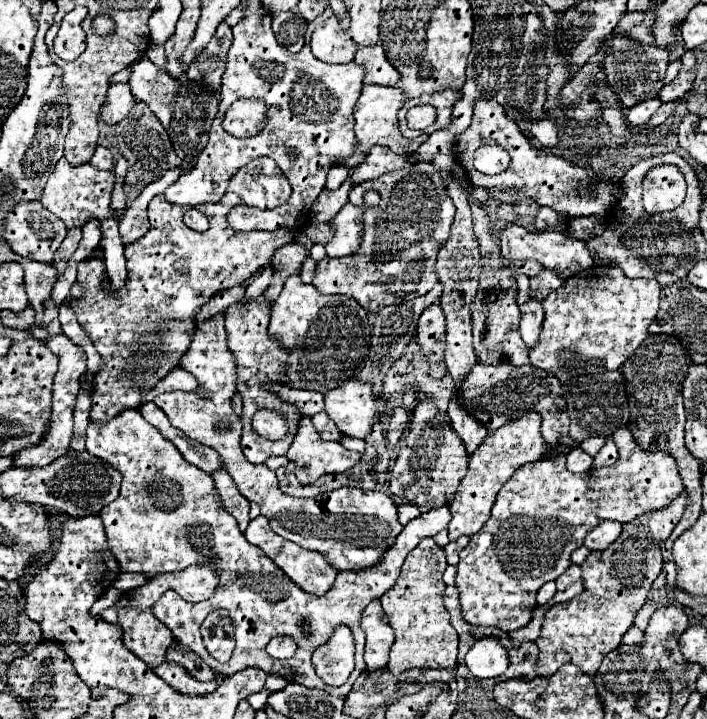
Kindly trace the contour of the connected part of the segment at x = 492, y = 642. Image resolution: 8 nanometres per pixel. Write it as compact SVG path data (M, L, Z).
M481 637L467 651L465 663L467 663L467 669L479 679L499 677L509 667L509 655L507 655L507 649L501 645L501 639Z

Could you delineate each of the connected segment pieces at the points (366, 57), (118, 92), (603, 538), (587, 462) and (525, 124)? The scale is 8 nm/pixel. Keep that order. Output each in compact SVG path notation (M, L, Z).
M371 45L371 47L359 49L357 55L355 55L355 63L365 67L363 83L395 87L399 83L399 79L401 79L397 69L387 61L381 45Z
M117 83L111 85L107 91L107 99L101 107L101 119L105 125L115 125L121 119L127 117L127 113L131 111L135 99L131 95L131 89L127 83Z
M599 521L597 527L593 527L587 537L585 537L585 547L591 549L591 551L601 551L601 549L607 549L615 539L617 535L621 533L621 523L617 521Z
M575 447L569 455L567 455L567 469L573 473L585 473L593 467L593 457L587 455L581 447Z
M541 119L541 121L521 121L519 123L523 131L533 133L545 147L555 147L557 145L557 129L551 119Z

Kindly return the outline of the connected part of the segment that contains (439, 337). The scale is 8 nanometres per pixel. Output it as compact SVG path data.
M439 303L429 305L429 309L425 309L423 315L419 317L417 339L423 347L423 353L435 367L435 373L431 373L431 375L435 379L443 377L443 365L435 357L435 347L439 347L439 343L445 343L445 315L443 315L443 309Z

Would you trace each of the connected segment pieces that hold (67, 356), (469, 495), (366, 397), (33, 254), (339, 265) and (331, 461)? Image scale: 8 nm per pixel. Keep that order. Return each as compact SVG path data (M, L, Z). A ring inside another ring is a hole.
M59 333L59 335L49 335L43 341L51 353L59 359L59 369L55 373L53 379L53 409L51 409L51 419L45 425L45 437L41 437L41 441L33 447L21 449L13 455L13 467L23 467L23 469L31 469L31 467L45 467L49 463L53 463L57 457L69 453L69 443L73 437L73 409L75 409L75 401L79 395L79 387L81 387L81 375L85 375L87 371L87 357L83 353L83 349L79 345L75 345L67 335Z
M531 411L521 419L509 421L495 433L487 435L485 441L471 455L467 475L455 493L455 501L449 503L451 515L453 515L453 519L447 527L449 541L453 541L461 535L467 535L467 537L475 535L489 519L491 507L493 507L495 497L497 497L499 489L503 487L503 483L513 475L513 471L519 465L529 463L529 461L539 461L545 455L545 449L547 449L547 445L545 445L545 439L541 437L541 415L537 411Z
M349 379L325 395L325 413L341 433L365 439L373 431L373 421L387 415L387 399L373 393L373 385Z
M37 201L17 203L5 221L5 239L11 245L11 249L21 257L33 261L53 261L53 255L59 249L61 241L65 239L65 233L67 233L65 223L53 217L51 213L47 213L45 209L41 209Z
M409 163L401 171L383 173L373 181L363 181L351 189L349 201L353 205L363 205L363 193L367 189L377 189L381 193L381 203L373 209L365 209L359 251L341 259L325 257L319 261L313 285L321 293L353 297L369 313L379 313L387 305L399 305L425 295L437 283L435 255L447 241L453 223L453 201L447 195L445 177L433 163ZM395 279L411 285L389 283Z
M303 415L287 459L295 463L295 475L301 485L311 485L327 473L343 473L361 461L361 453L345 449L341 443L321 441L309 417Z

